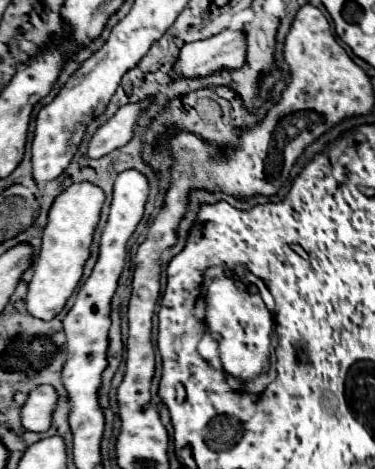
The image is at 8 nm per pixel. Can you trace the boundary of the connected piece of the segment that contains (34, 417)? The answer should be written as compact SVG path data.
M39 385L21 405L21 425L25 431L43 433L51 427L51 413L57 403L57 393L51 385Z

